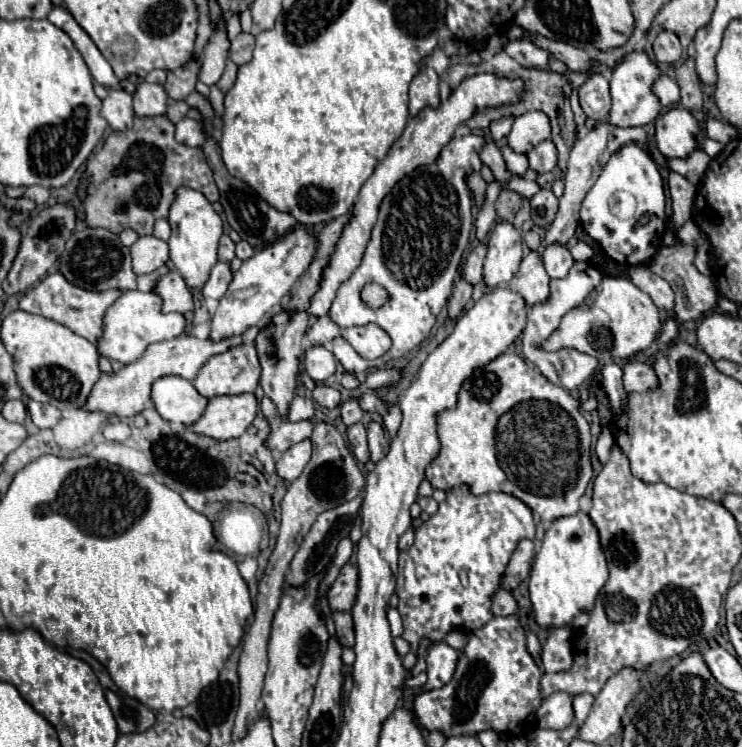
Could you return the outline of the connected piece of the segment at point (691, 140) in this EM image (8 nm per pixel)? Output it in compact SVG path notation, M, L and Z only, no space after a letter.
M671 108L655 122L657 148L667 158L687 158L697 148L699 124L685 108Z

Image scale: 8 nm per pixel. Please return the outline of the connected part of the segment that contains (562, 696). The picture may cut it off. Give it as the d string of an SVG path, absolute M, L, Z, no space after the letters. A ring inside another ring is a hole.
M555 692L543 698L543 704L537 710L539 728L553 728L561 730L573 724L573 706L571 696L567 692Z

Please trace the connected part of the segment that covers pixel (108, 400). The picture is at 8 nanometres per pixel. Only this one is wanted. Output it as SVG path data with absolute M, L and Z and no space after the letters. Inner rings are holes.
M255 326L255 328L249 328L245 334L241 336L233 336L233 338L227 338L227 340L221 340L221 342L213 342L213 340L199 340L195 336L177 336L173 340L167 340L167 342L157 342L157 344L151 344L147 348L147 352L133 364L127 364L127 366L121 366L117 372L111 372L111 374L101 374L101 378L95 382L95 388L91 388L91 396L87 396L83 408L85 410L91 410L91 412L101 412L101 414L107 414L107 416L119 416L119 418L125 418L125 416L135 416L139 414L145 404L151 400L151 384L161 378L161 376L167 376L167 374L177 374L181 378L187 378L187 380L193 380L197 376L197 372L203 368L203 364L215 356L215 354L221 354L225 350L229 350L231 346L237 346L241 342L253 342L257 332L259 332L261 326Z

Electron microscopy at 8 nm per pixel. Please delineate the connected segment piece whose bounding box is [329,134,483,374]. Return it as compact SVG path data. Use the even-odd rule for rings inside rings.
M475 134L453 138L433 164L413 170L383 198L379 206L379 218L371 230L361 264L351 274L351 278L339 286L329 316L341 328L365 326L373 322L391 336L393 346L385 356L369 362L361 358L345 338L335 338L331 352L347 372L367 372L369 368L383 366L389 360L403 358L413 348L421 346L435 326L441 308L451 296L463 250L469 244L473 214L471 192L465 184L465 174L471 170L481 170L481 146L483 138ZM371 282L383 284L389 294L389 300L381 308L369 308L361 300L363 286Z

